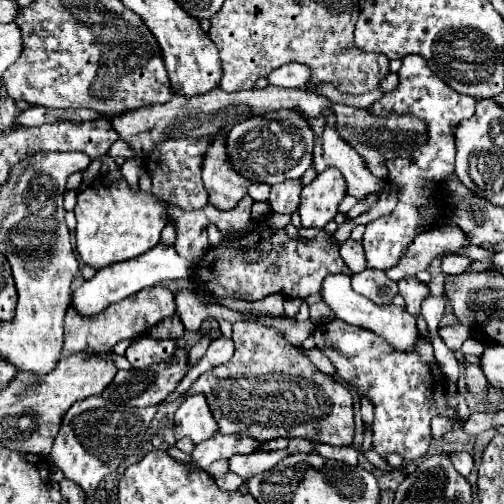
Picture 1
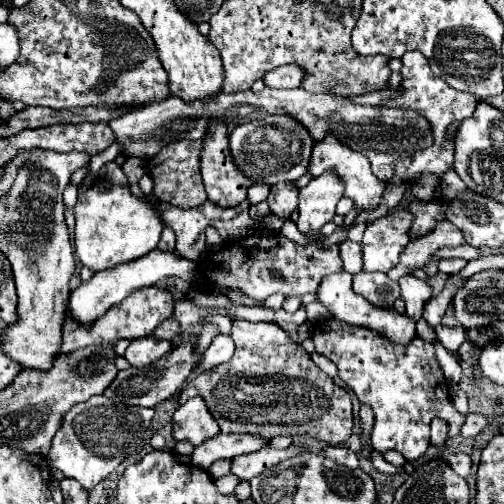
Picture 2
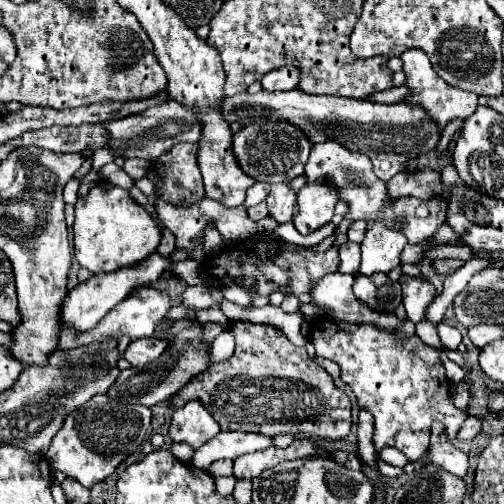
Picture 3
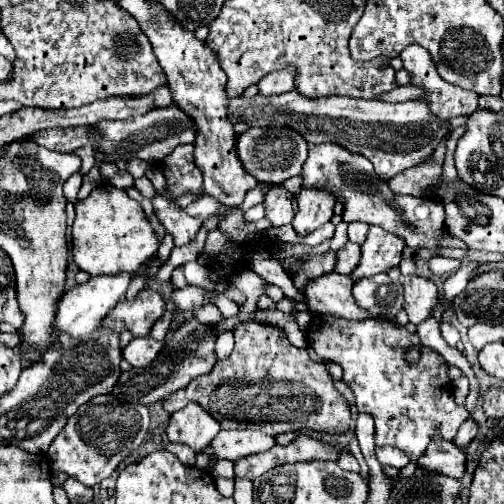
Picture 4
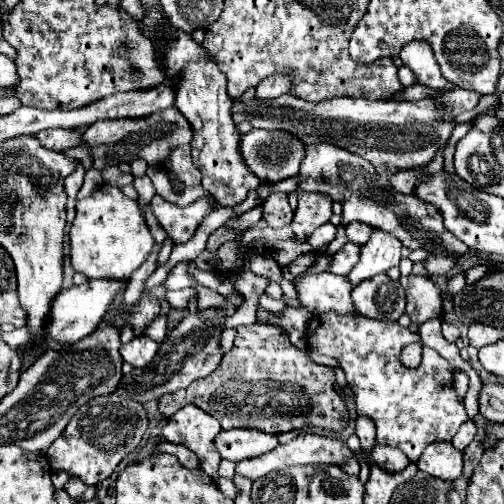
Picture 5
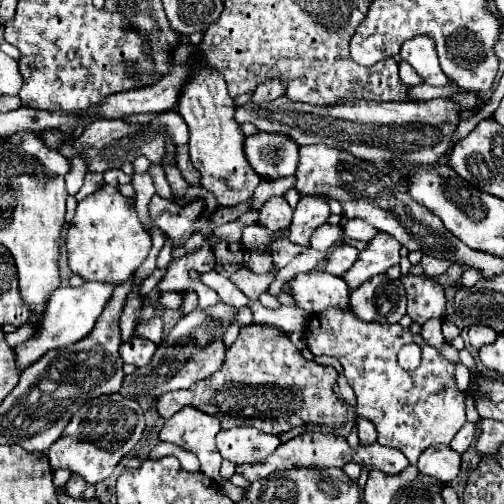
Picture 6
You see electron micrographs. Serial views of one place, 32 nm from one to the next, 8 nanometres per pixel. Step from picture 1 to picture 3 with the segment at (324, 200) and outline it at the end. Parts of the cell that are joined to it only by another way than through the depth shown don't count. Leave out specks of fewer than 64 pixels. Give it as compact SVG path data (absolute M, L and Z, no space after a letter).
M308 184L298 192L298 214L294 226L300 234L310 234L332 220L336 206L336 192L320 184Z

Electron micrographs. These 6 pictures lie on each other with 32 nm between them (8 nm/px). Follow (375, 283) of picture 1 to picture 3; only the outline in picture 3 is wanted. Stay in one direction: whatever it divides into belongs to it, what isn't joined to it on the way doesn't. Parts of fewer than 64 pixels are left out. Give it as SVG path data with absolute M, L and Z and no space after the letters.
M388 274L356 276L354 296L370 310L384 314L394 314L402 304L402 288L398 282L392 282Z

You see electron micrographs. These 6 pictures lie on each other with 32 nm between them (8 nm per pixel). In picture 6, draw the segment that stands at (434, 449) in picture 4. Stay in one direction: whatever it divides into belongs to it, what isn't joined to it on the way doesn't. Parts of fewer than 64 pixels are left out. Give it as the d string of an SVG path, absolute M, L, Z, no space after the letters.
M434 446L434 448L428 448L420 456L418 470L422 474L446 484L458 476L460 456L456 456L456 452L452 452L448 446Z

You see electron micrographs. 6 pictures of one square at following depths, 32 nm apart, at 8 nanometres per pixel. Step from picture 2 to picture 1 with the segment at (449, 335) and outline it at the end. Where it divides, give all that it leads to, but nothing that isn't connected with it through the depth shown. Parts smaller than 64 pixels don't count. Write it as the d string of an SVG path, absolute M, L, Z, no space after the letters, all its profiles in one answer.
M454 324L454 326L446 326L446 328L438 328L438 336L444 340L444 344L450 348L450 350L458 350L464 340L470 336L472 330L468 330L466 326L462 324Z

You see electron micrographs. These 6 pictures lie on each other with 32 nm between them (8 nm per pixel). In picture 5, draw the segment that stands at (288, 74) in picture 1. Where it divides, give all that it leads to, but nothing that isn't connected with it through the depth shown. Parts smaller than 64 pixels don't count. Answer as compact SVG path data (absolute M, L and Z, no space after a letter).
M268 76L268 80L262 80L256 86L256 98L262 102L274 100L288 92L288 76Z

